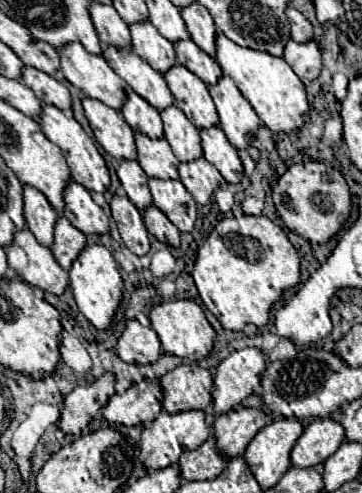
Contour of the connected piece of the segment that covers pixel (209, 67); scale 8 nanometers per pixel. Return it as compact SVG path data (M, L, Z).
M193 40L175 42L175 52L177 52L177 60L195 76L199 76L207 86L217 84L217 80L221 78L219 64L211 56L207 56Z

